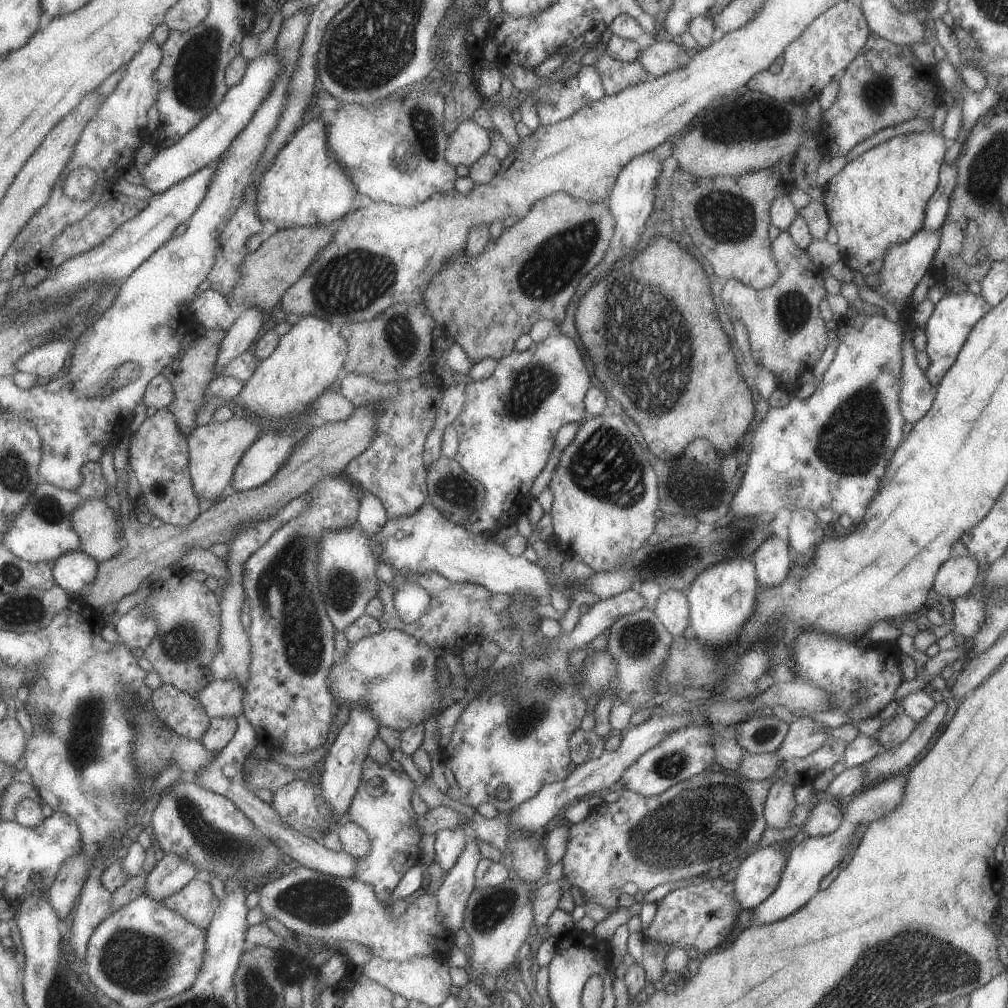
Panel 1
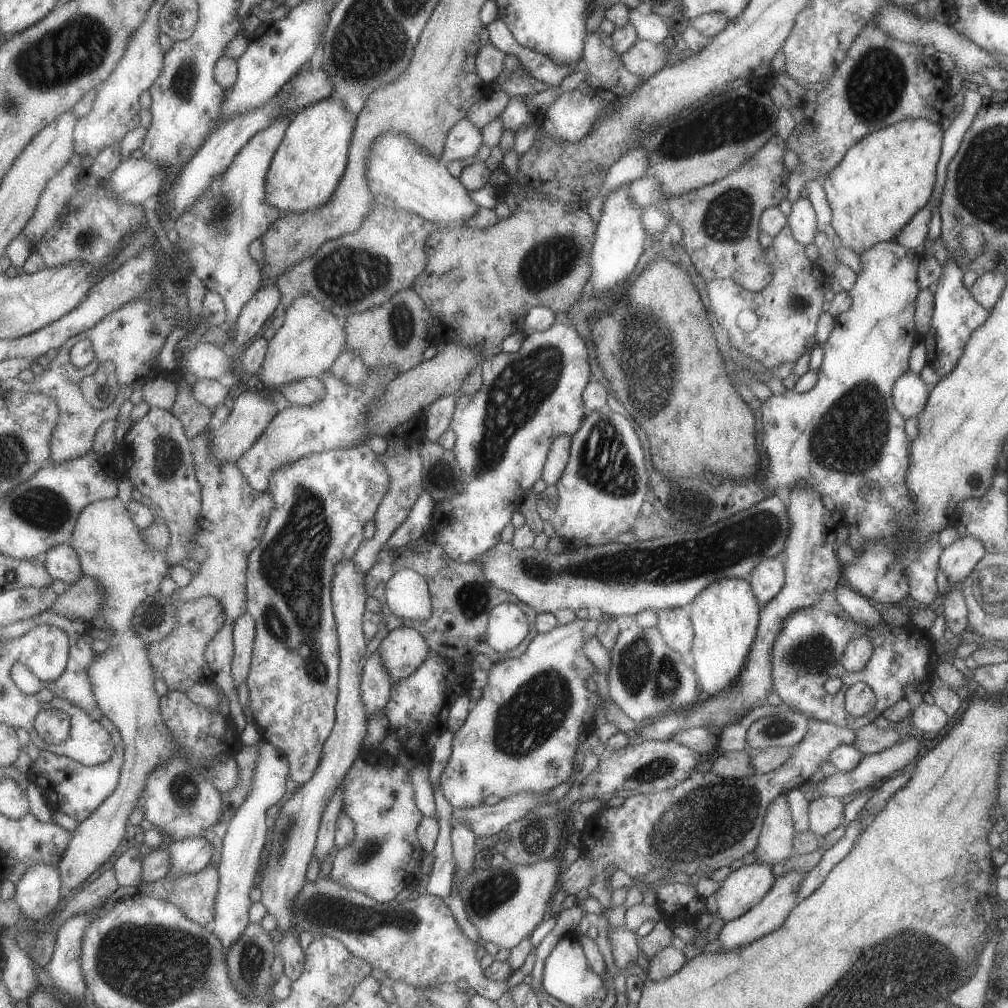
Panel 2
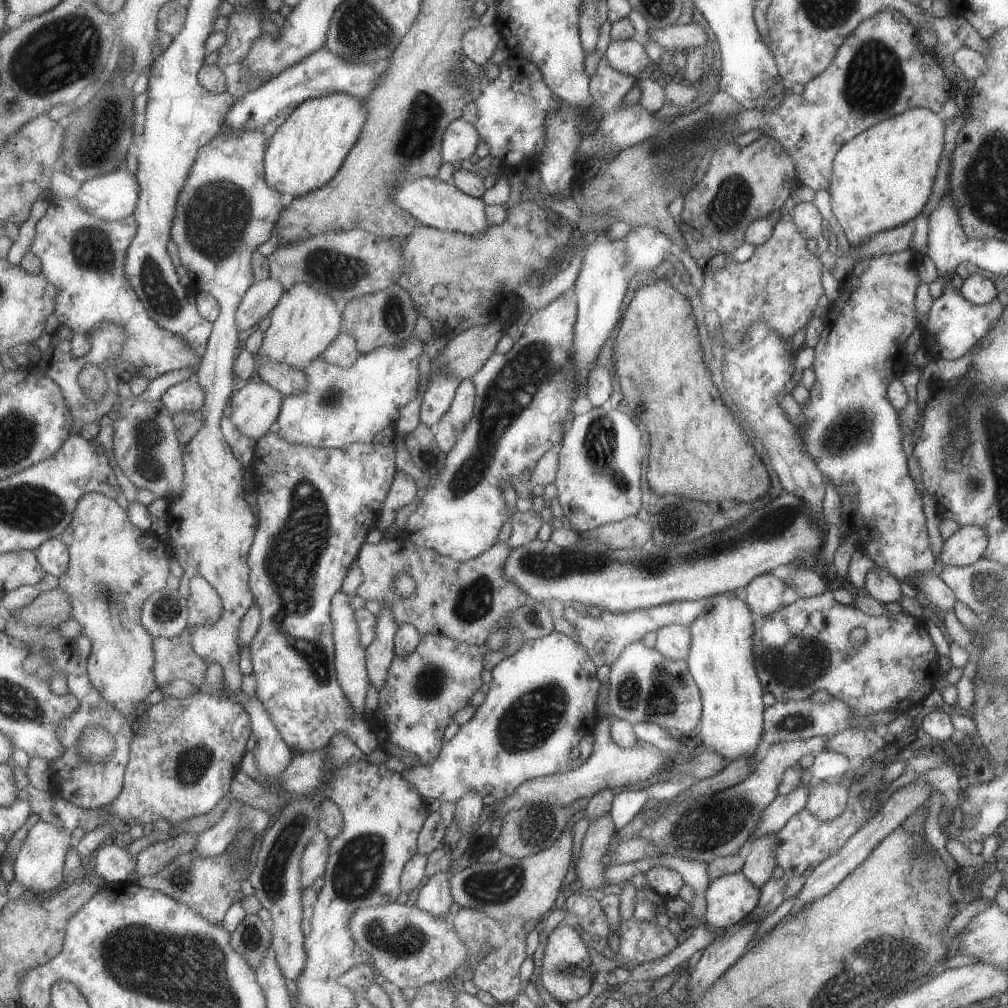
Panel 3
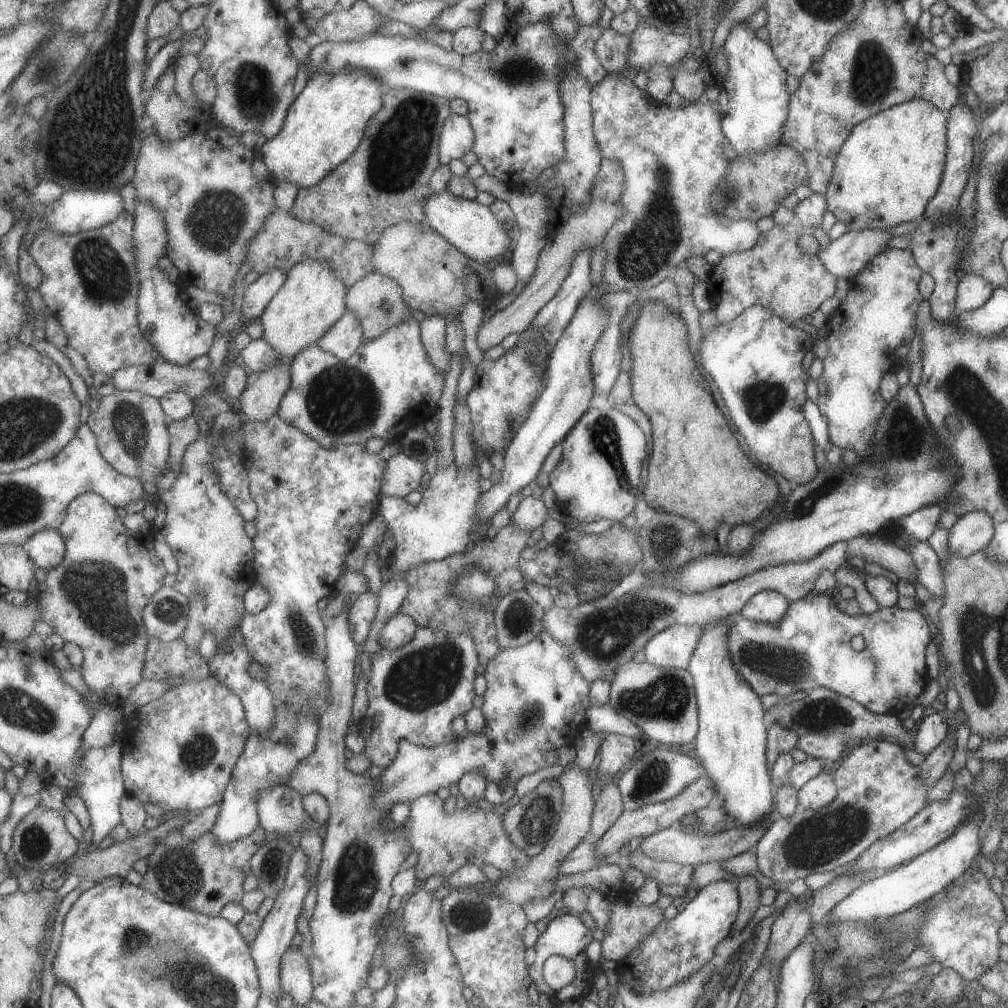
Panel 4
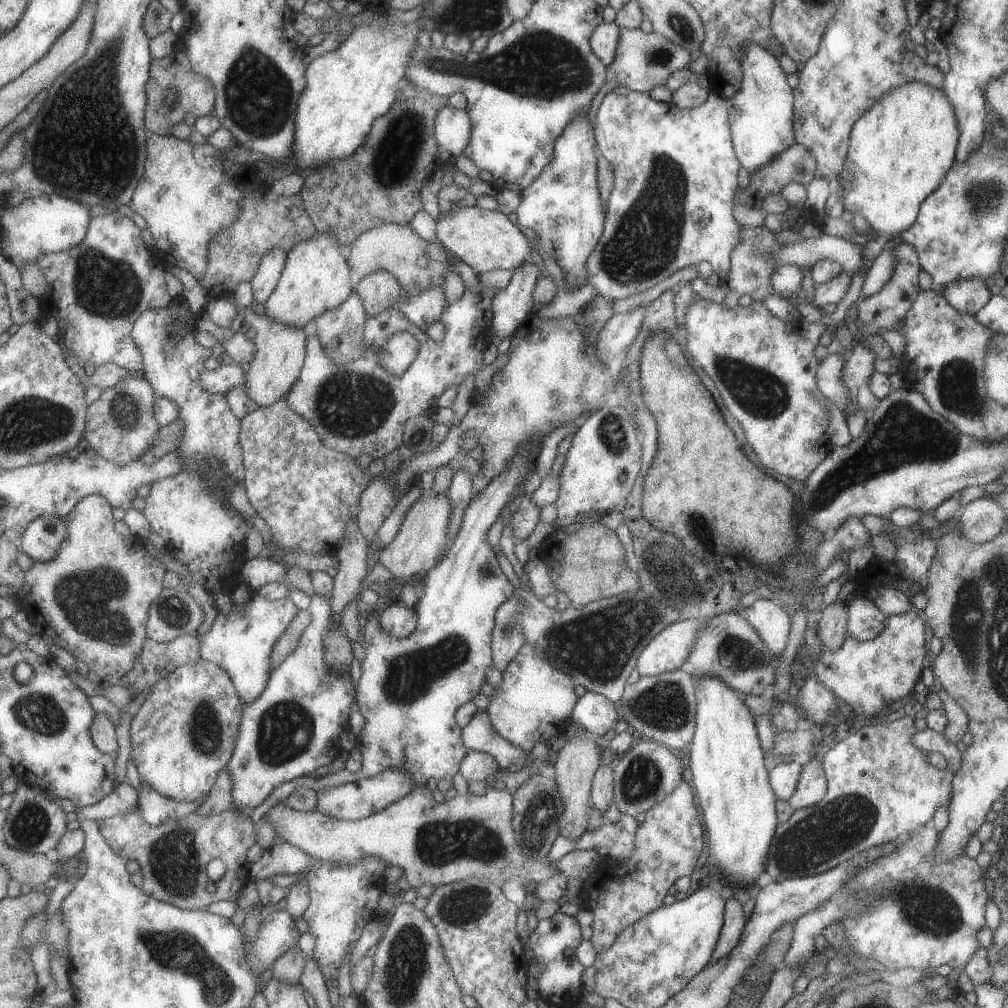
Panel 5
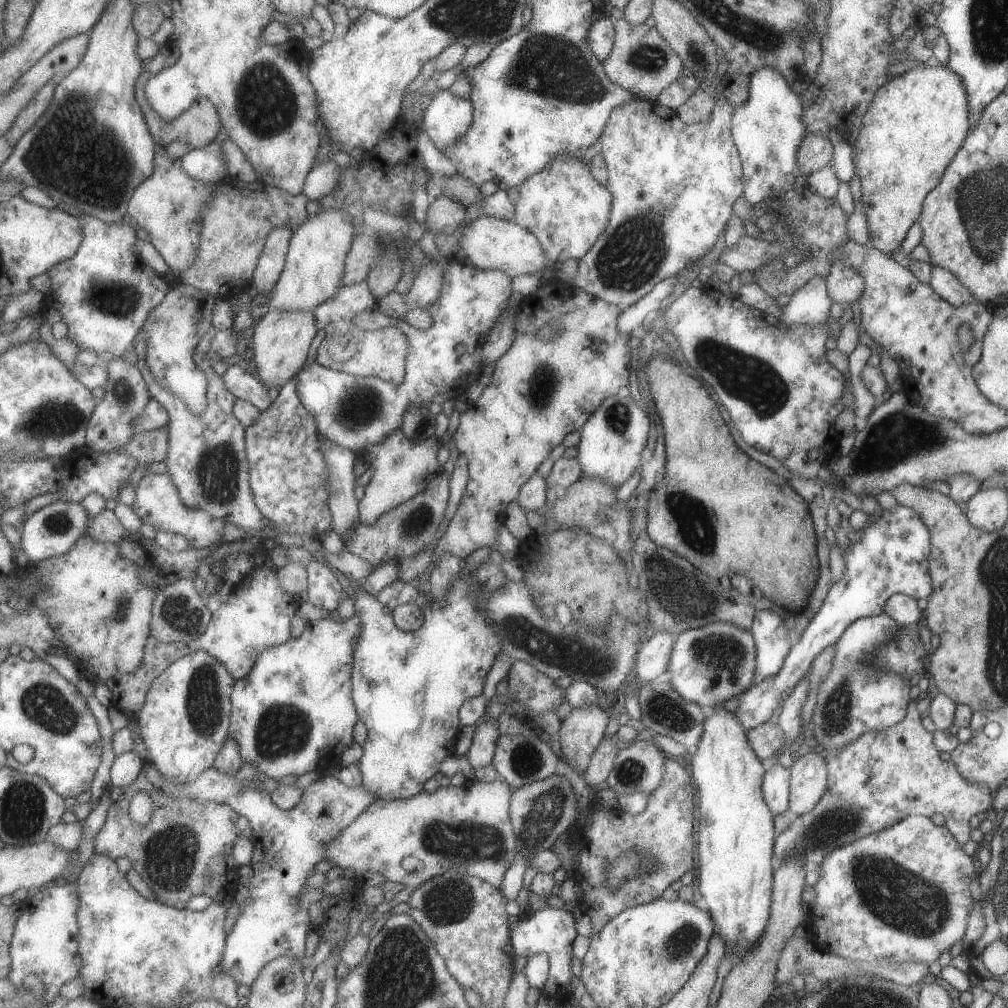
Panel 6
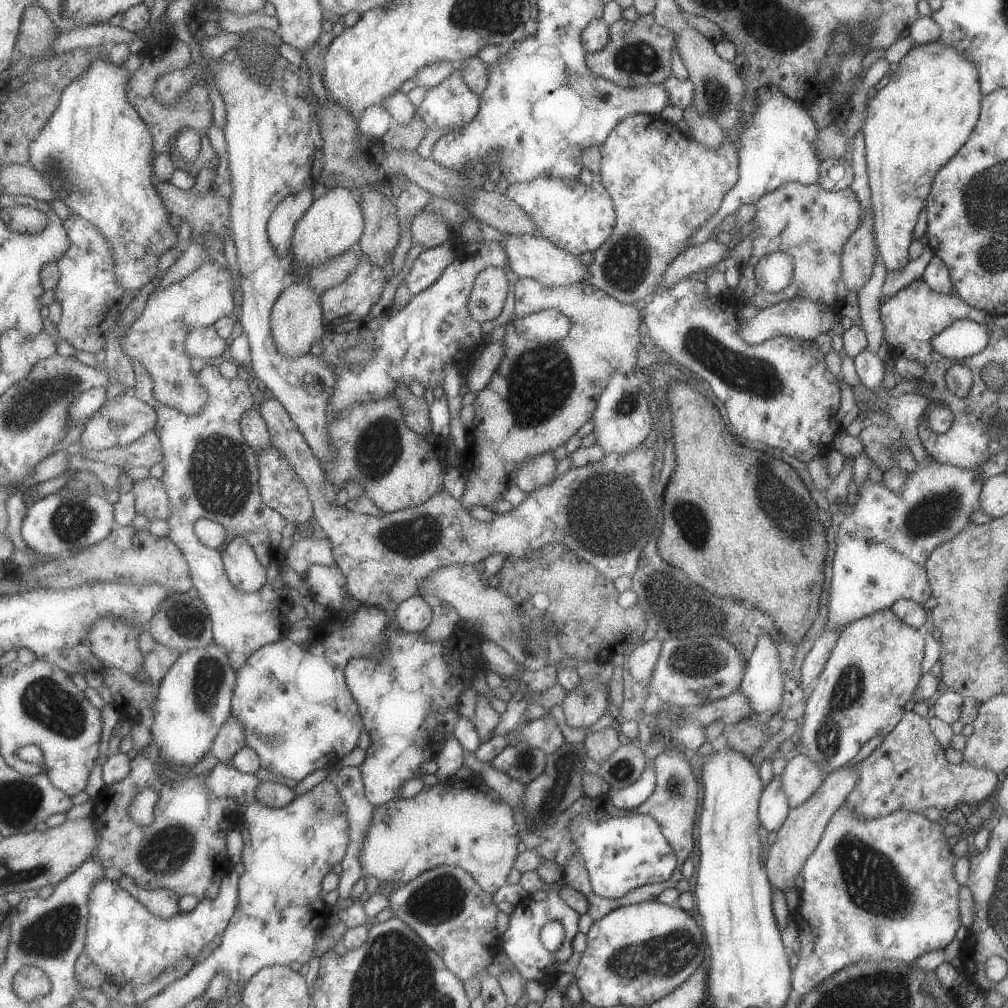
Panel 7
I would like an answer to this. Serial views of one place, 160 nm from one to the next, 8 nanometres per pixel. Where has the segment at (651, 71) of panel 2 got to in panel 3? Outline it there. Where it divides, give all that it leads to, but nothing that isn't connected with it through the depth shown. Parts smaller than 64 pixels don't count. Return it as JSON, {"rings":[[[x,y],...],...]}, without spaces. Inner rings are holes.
{"rings":[[[633,39],[611,41],[604,55],[613,70],[635,78],[642,76],[642,70],[650,62],[645,49]]]}

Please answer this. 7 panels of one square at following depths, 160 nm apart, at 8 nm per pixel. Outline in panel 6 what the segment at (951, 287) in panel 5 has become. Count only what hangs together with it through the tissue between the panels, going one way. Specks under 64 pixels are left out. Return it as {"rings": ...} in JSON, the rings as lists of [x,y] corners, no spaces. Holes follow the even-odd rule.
{"rings":[[[932,267],[928,285],[954,307],[975,302],[974,296],[947,269]]]}

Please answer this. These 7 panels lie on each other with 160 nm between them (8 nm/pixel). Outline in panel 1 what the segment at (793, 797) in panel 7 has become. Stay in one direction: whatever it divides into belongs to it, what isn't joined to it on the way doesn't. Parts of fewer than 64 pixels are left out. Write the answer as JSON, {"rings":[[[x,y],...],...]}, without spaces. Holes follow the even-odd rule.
{"rings":[[[819,800],[810,809],[804,830],[810,837],[825,836],[837,828],[841,819],[840,802],[830,803]]]}

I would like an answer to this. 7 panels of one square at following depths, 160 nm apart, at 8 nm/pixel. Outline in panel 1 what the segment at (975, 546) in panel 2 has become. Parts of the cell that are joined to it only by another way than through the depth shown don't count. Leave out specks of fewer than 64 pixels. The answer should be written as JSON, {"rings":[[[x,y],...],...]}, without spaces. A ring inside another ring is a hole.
{"rings":[[[953,553],[935,573],[932,584],[934,594],[952,601],[955,597],[973,593],[977,571],[977,563],[971,555],[962,557]]]}

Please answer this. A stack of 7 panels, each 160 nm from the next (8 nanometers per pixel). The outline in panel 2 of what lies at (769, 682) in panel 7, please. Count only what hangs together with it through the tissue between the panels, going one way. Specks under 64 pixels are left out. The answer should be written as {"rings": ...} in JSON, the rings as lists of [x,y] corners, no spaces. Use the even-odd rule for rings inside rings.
{"rings":[[[779,558],[761,559],[748,574],[747,579],[751,585],[757,602],[762,606],[774,598],[784,584],[784,569]]]}

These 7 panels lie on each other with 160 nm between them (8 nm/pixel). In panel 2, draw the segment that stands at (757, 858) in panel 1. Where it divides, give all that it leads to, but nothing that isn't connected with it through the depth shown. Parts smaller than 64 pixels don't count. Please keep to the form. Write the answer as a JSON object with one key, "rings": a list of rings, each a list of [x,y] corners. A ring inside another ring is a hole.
{"rings":[[[759,861],[735,865],[714,892],[719,918],[727,922],[741,917],[759,903],[773,882],[772,866],[765,866]]]}

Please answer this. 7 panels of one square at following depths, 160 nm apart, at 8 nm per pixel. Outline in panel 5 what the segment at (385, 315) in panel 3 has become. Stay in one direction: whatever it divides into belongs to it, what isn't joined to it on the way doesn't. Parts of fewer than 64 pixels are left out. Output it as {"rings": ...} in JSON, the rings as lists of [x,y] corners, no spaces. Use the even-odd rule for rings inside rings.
{"rings":[[[379,271],[361,278],[355,292],[364,300],[368,316],[374,317],[384,310],[393,309],[400,302],[405,288],[393,273]]]}

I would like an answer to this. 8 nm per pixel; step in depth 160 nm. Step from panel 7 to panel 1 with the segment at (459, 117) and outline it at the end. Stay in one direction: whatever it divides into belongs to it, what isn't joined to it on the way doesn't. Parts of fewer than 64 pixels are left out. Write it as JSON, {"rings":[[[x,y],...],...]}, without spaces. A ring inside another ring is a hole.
{"rings":[[[470,119],[464,120],[455,131],[449,134],[444,159],[453,168],[461,165],[469,168],[491,148],[490,137],[491,134],[486,128],[477,126]]]}

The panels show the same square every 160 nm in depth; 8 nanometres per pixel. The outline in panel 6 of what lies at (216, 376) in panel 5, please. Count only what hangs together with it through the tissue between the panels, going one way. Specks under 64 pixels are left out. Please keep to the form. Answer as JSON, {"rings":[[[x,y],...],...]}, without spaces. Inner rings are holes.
{"rings":[[[231,364],[223,374],[228,389],[238,398],[252,402],[262,411],[267,410],[275,398],[275,393],[261,380],[239,364]]]}

